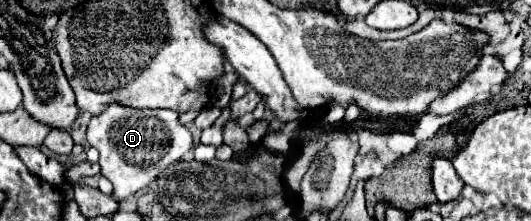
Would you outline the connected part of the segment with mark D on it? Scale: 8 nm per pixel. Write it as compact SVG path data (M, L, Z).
M110 104L102 114L92 116L88 124L88 144L100 152L102 176L114 184L114 200L126 200L144 190L166 172L182 154L192 148L192 134L178 122L172 110L140 110L124 104Z

